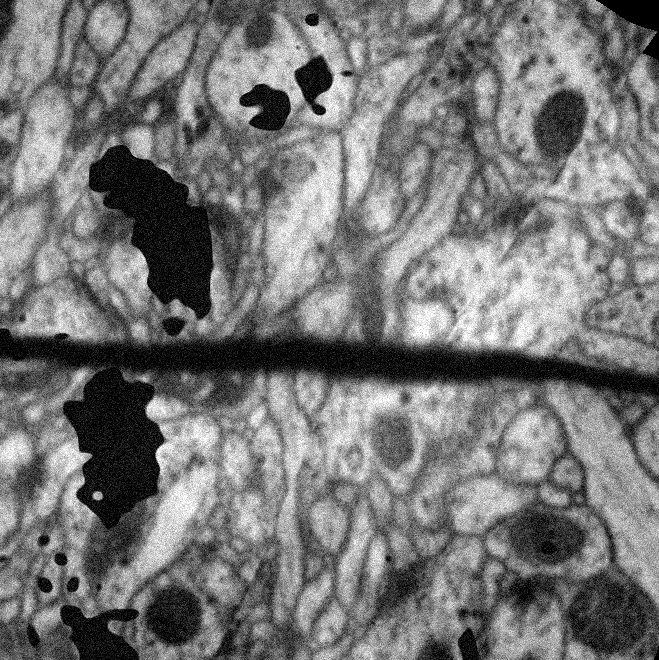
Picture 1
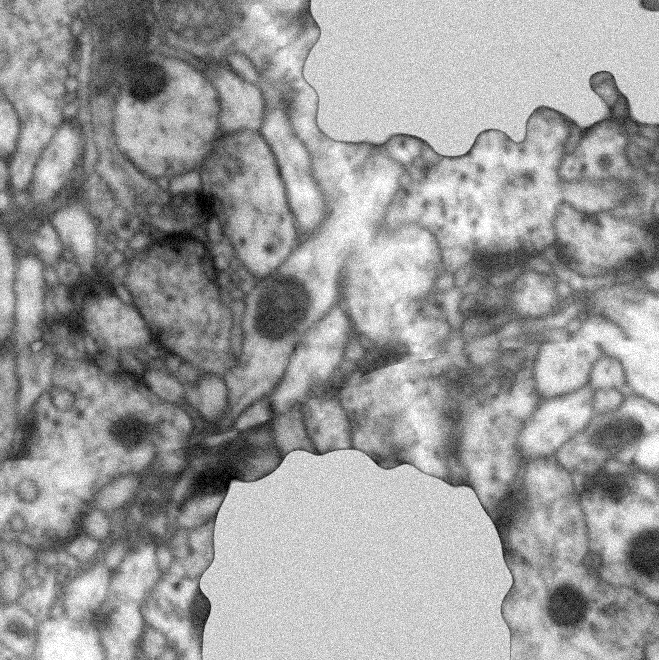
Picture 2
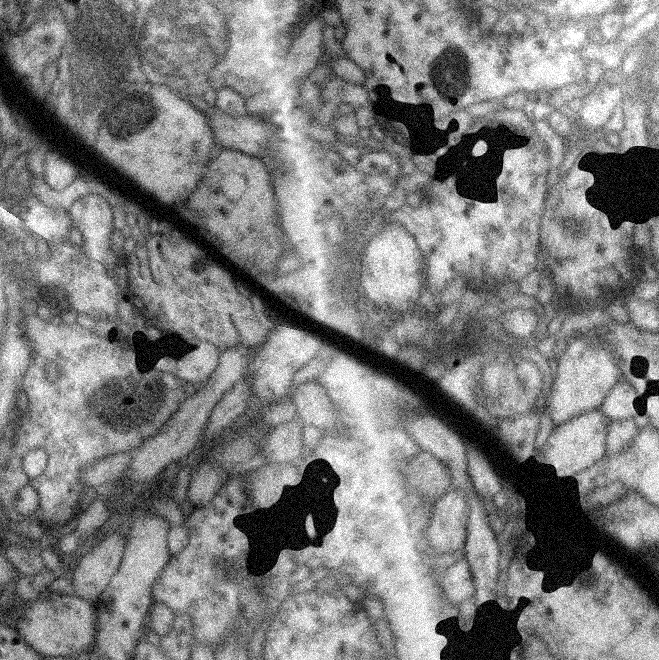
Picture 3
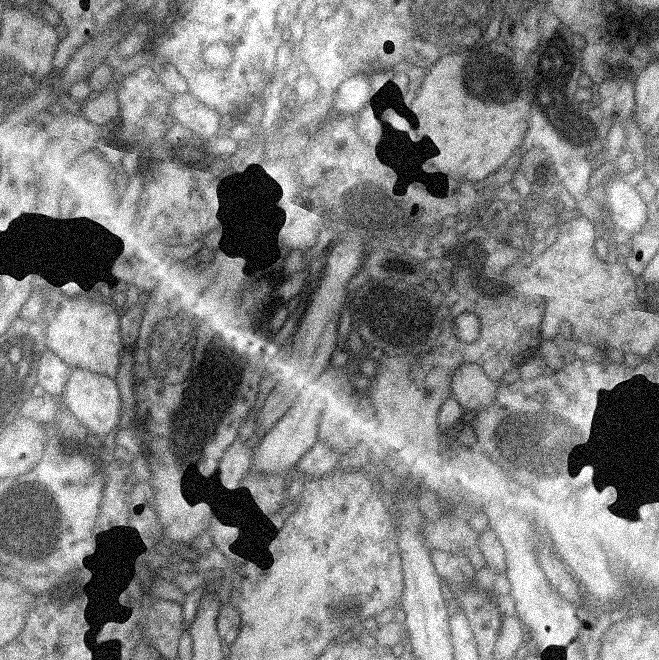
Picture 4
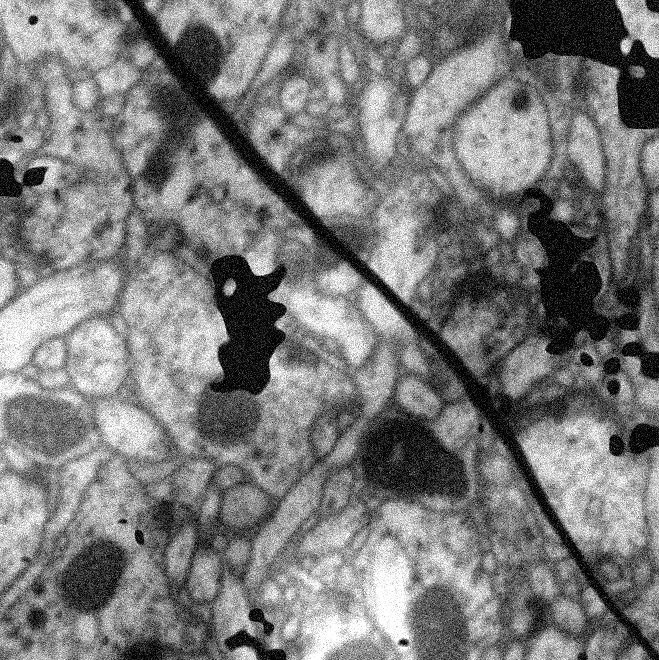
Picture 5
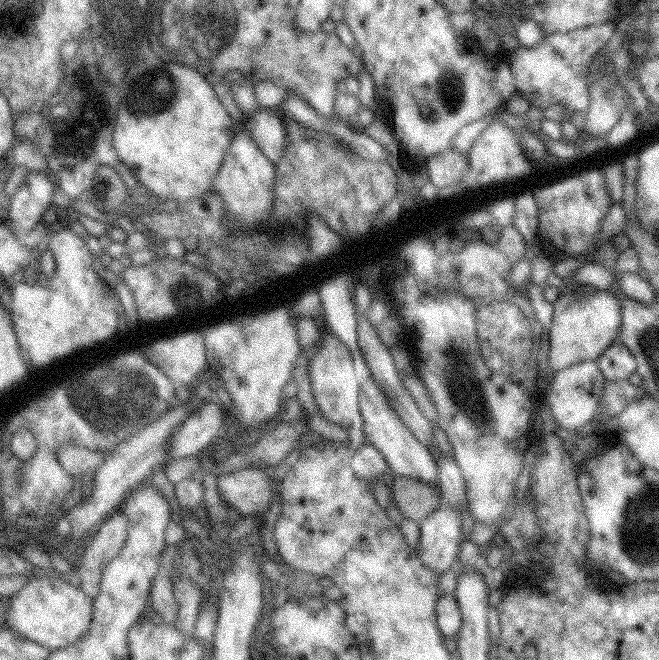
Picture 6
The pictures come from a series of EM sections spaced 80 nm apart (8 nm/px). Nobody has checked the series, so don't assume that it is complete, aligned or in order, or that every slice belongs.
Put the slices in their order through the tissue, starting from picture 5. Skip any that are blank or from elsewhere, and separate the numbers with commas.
5, 1, 2, 3, 6, 4

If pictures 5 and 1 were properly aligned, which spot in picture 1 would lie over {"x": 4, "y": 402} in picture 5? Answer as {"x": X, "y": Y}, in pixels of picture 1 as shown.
{"x": 587, "y": 534}

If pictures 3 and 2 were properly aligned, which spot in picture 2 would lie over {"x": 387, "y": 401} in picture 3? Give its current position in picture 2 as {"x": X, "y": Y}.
{"x": 361, "y": 418}

